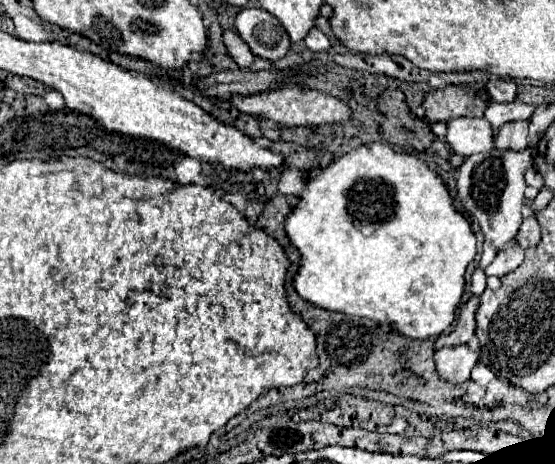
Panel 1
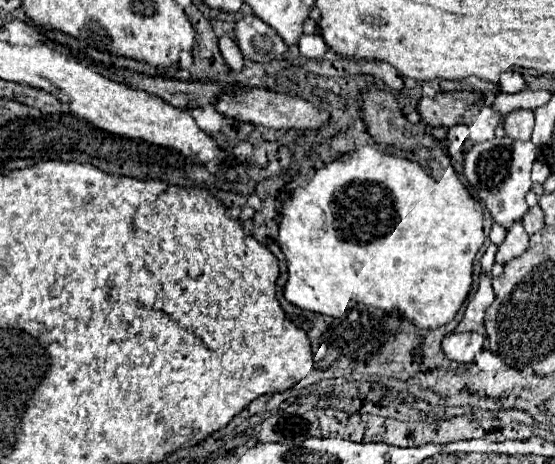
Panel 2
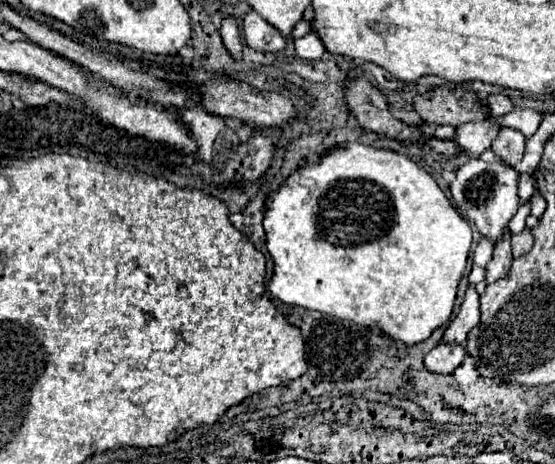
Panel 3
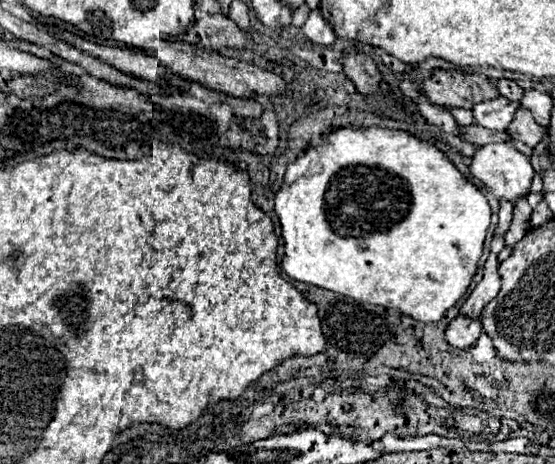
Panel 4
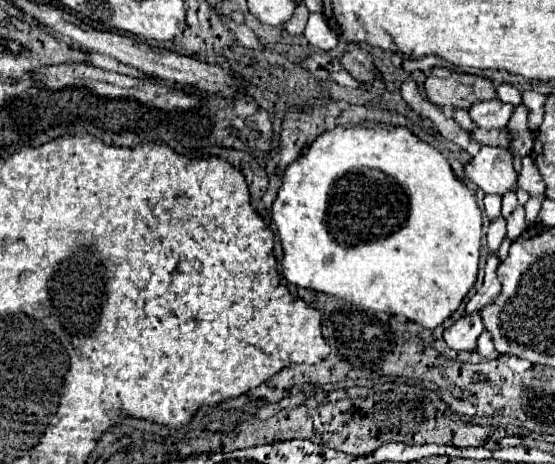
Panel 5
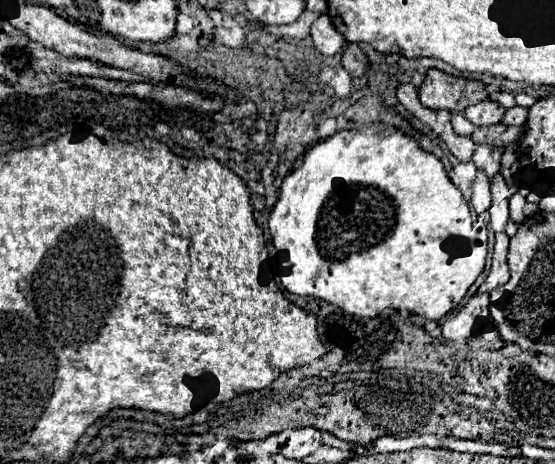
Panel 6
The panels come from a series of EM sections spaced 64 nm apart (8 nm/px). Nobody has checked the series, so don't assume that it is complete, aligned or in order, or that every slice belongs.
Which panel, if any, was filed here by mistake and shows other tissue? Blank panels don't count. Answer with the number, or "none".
none

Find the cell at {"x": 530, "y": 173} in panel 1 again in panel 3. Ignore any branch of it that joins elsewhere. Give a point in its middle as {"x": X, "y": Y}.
{"x": 518, "y": 223}

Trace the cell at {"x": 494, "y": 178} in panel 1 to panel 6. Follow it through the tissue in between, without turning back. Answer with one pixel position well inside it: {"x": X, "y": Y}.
{"x": 489, "y": 158}

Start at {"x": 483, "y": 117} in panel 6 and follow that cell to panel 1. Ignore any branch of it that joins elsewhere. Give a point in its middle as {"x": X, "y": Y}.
{"x": 467, "y": 136}

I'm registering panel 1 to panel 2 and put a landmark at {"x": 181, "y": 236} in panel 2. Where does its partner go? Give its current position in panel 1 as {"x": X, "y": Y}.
{"x": 187, "y": 227}

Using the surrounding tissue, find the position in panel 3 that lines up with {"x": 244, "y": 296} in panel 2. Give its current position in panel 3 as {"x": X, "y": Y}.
{"x": 235, "y": 296}

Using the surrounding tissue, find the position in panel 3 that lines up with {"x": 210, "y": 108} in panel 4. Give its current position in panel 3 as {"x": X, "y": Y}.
{"x": 194, "y": 128}

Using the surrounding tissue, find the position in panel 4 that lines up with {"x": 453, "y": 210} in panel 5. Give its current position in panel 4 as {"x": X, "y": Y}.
{"x": 461, "y": 204}

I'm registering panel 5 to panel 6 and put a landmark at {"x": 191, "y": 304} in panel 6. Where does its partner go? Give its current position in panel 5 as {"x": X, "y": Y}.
{"x": 183, "y": 292}

